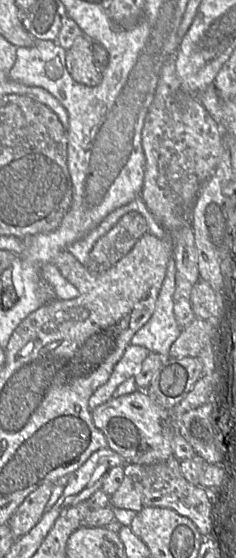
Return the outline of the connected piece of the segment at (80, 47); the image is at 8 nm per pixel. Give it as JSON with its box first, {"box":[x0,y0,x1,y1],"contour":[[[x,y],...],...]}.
{"box":[66,36,103,87],"contour":[[[79,36],[66,51],[66,67],[77,83],[94,87],[101,83],[103,74],[94,63],[92,54],[93,41],[86,36]]]}

